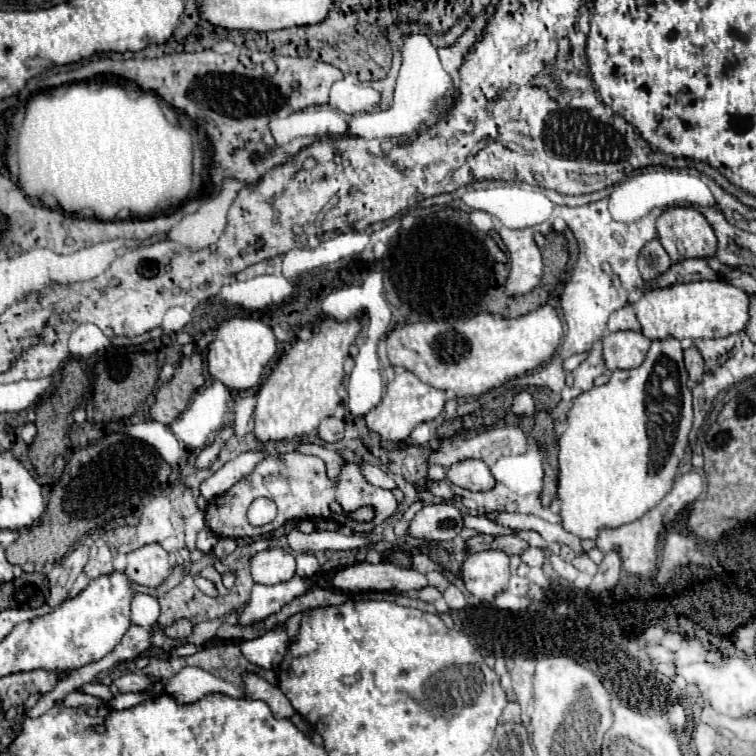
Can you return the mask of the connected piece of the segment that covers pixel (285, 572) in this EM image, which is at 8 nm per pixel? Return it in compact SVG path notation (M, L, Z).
M268 548L256 552L250 560L250 572L256 584L280 584L294 576L294 556L282 548Z

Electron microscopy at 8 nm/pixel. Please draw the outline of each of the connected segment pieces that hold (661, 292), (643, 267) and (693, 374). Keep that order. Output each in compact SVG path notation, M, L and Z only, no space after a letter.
M698 280L668 288L652 288L646 290L638 302L616 310L608 320L608 330L638 330L650 340L660 340L668 334L678 340L720 338L744 330L748 322L748 302L748 296L740 288L720 280Z
M658 238L650 240L642 248L642 252L638 256L638 268L640 268L640 274L642 274L642 278L646 282L650 282L652 278L664 274L670 268L670 264L672 264L670 256L666 254L666 250L662 248L662 244L660 244Z
M690 346L690 348L684 350L684 364L686 364L690 378L694 382L700 382L700 378L704 374L704 360L702 360L702 354L698 352L698 348Z

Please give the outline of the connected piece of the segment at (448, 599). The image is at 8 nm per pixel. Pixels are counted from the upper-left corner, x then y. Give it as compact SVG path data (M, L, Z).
M450 584L450 586L444 590L444 602L448 604L450 610L462 610L462 608L466 606L464 594L462 594L454 584Z

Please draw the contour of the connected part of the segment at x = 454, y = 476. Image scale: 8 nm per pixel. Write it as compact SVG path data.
M462 460L458 464L452 464L446 468L446 478L460 488L480 492L490 490L494 486L494 478L490 474L490 468L482 460Z

